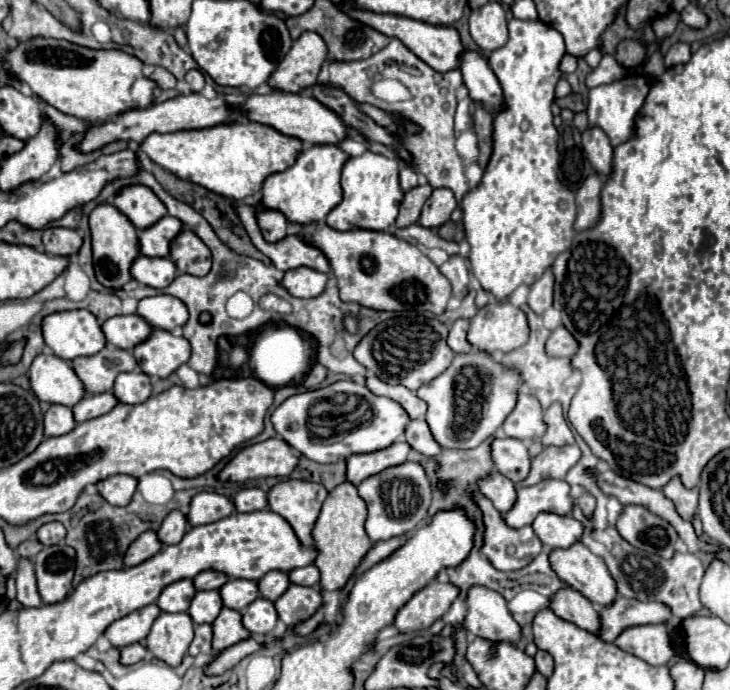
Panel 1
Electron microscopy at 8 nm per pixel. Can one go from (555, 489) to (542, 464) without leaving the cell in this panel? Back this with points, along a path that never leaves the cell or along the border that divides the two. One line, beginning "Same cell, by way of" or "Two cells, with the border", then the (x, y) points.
Two cells, with the border (517, 489), (533, 486), (534, 484), (539, 484), (540, 482), (543, 482), (547, 479), (564, 479)

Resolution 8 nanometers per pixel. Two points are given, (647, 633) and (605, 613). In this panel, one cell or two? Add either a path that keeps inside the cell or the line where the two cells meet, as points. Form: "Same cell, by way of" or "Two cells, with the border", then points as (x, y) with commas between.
Two cells, with the border (613, 643), (613, 641), (626, 628), (632, 626), (642, 624), (668, 625)

